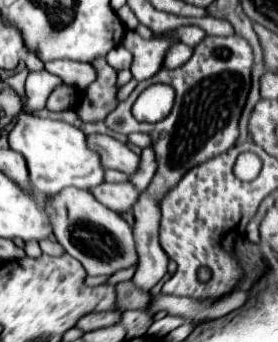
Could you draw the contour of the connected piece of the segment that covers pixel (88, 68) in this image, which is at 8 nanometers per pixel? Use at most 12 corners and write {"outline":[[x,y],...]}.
{"outline":[[60,59],[44,69],[84,91],[96,79],[92,63]]}

